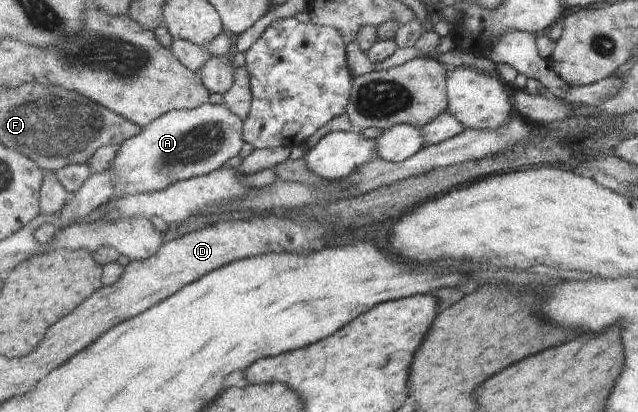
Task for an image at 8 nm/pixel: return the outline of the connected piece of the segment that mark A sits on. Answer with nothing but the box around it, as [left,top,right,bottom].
[110,103,245,199]

